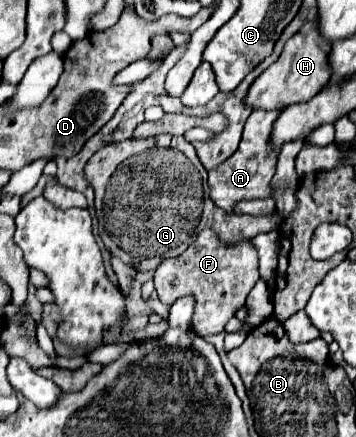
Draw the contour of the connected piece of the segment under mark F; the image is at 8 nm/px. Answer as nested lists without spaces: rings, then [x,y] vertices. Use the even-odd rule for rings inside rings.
[[[203,230],[197,240],[177,258],[171,260],[163,260],[157,270],[155,270],[155,290],[159,294],[159,298],[165,304],[173,304],[177,298],[185,296],[185,294],[193,294],[197,304],[195,304],[195,316],[193,316],[193,328],[199,336],[207,336],[207,334],[217,334],[225,328],[225,324],[235,316],[235,312],[245,304],[245,296],[251,292],[251,288],[255,286],[255,282],[259,279],[258,253],[251,240],[235,244],[235,246],[223,246],[215,232],[211,230]]]

